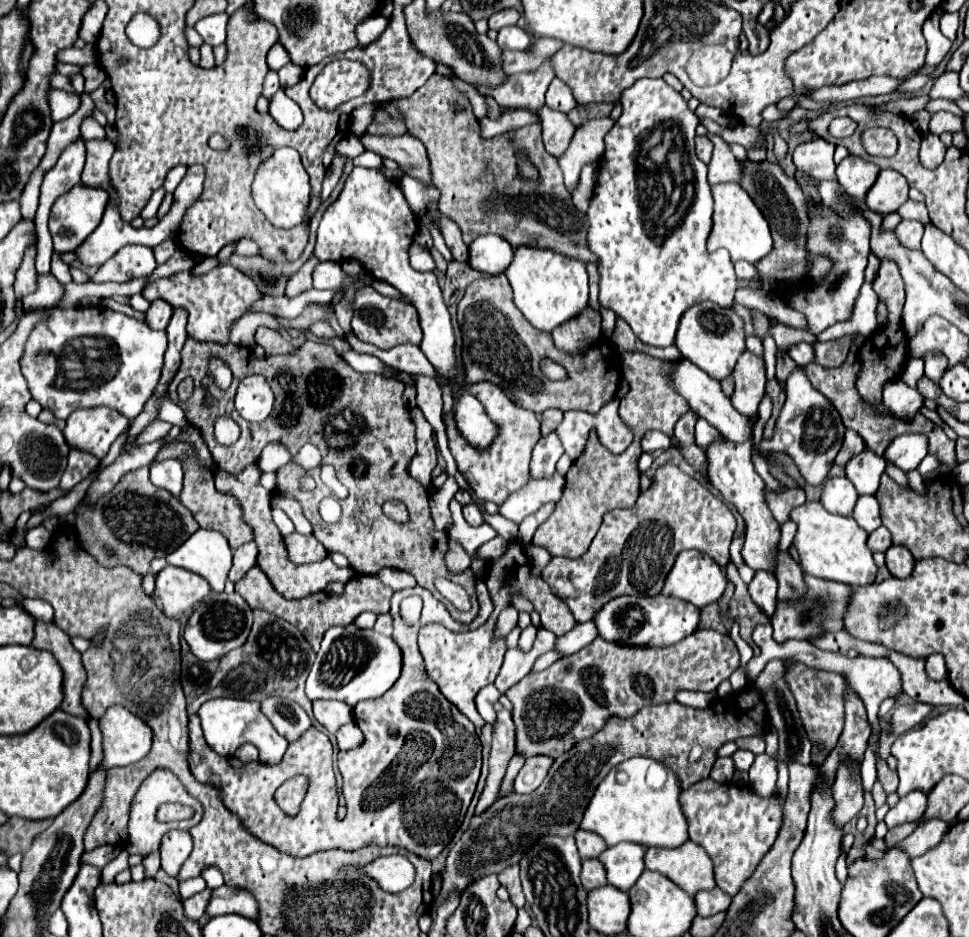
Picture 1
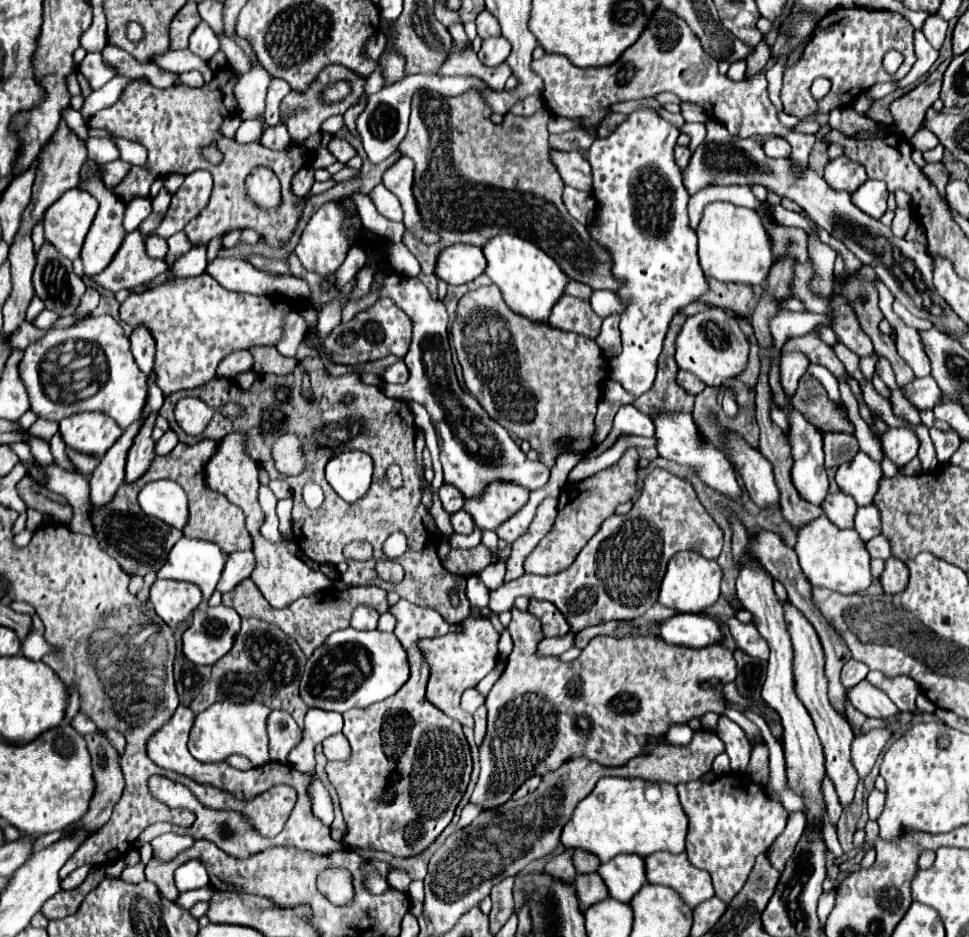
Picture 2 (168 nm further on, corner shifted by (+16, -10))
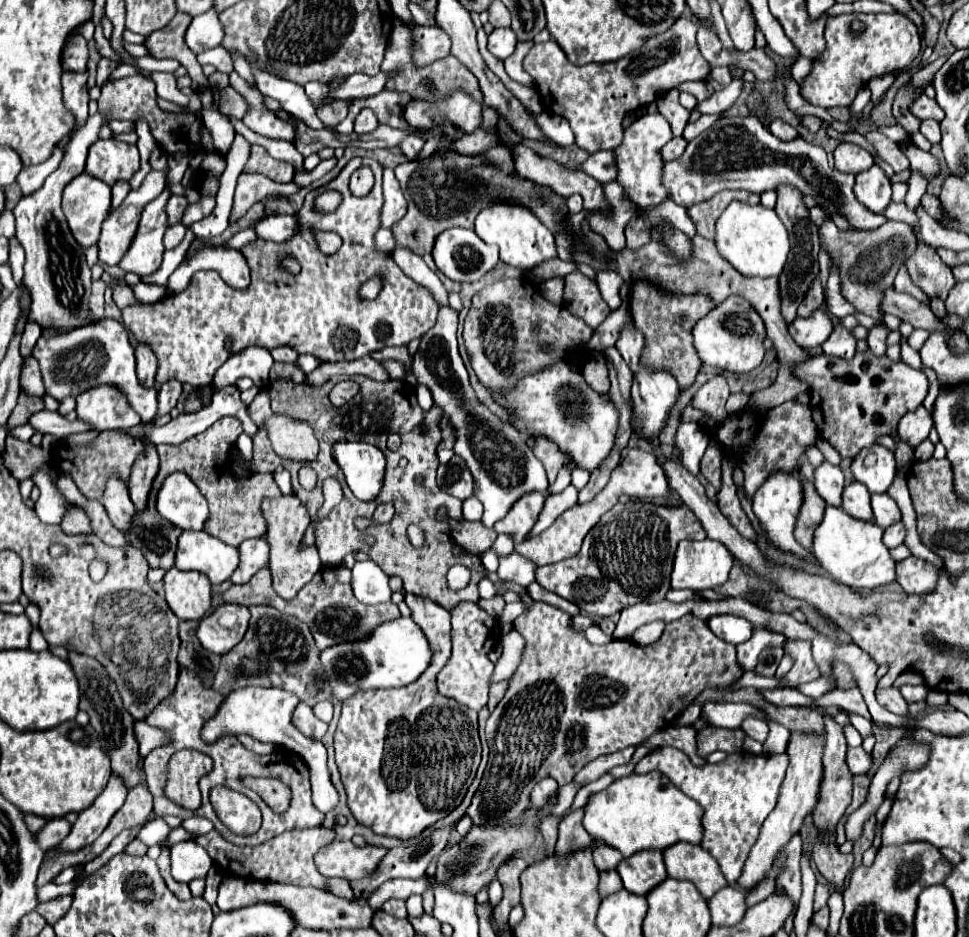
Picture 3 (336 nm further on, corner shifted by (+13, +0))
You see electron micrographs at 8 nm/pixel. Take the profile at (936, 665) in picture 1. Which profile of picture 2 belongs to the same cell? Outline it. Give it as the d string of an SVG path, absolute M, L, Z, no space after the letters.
M868 672L868 682L878 686L880 690L884 690L888 694L888 698L900 708L900 710L914 710L914 700L920 694L920 686L910 680L910 676L896 676L892 680L888 680L888 676L884 676L882 672Z

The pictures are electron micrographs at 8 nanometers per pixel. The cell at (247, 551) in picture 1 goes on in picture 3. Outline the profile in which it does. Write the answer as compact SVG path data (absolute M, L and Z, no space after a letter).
M265 536L245 540L239 546L239 552L241 552L241 562L239 562L239 568L231 576L233 584L249 582L261 568L269 564L269 544Z

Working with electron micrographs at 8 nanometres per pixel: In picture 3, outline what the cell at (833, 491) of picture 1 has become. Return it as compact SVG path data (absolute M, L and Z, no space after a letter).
M853 482L843 490L843 510L859 520L873 520L871 492L861 482Z

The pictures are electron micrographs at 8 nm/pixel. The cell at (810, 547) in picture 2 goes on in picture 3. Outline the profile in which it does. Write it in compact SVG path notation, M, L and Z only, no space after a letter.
M827 506L823 522L815 530L811 552L817 556L819 564L841 584L847 584L853 590L875 590L877 586L895 582L895 560L881 538L883 528L875 522L857 520L851 518L843 508Z

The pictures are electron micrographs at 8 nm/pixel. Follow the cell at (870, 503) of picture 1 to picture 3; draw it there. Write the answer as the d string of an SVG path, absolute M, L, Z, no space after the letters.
M873 494L871 498L873 514L875 514L875 524L881 528L889 528L895 522L901 522L901 512L895 500L889 494Z

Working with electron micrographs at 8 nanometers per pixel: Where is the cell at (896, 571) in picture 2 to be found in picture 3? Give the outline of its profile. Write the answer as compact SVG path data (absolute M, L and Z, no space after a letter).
M915 556L907 558L905 562L897 562L897 582L907 594L929 594L935 590L937 578L939 568L931 566L931 562Z

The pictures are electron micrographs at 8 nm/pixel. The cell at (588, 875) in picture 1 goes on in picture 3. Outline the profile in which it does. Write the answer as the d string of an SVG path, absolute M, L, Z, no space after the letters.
M607 870L601 872L601 880L599 880L599 894L601 898L607 898L609 894L615 894L623 888L623 882L619 878L619 874L615 870Z

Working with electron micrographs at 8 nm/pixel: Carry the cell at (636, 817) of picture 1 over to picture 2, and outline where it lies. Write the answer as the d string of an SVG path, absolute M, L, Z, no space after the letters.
M606 776L600 778L596 788L582 800L572 820L562 830L562 844L564 848L582 848L600 856L600 862L608 862L616 854L638 854L648 856L654 852L670 852L680 854L684 852L684 840L688 830L688 818L682 812L678 802L676 786L668 782L660 782L658 788L662 792L660 800L648 802L644 792L652 786L640 778L620 778L620 776Z

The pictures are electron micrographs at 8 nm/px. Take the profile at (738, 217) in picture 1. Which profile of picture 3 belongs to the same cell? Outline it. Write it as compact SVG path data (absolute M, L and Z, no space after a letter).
M731 202L717 220L715 244L719 254L743 276L779 276L789 254L789 234L775 214L761 204L749 206L743 202Z

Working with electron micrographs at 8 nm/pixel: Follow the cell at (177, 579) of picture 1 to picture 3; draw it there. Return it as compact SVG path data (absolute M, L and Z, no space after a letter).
M169 570L165 574L165 598L181 620L201 620L211 608L211 582L201 572Z

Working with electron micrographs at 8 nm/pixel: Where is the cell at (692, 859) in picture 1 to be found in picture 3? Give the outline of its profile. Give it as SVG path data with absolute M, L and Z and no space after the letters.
M677 842L663 852L669 878L689 880L697 886L703 898L713 898L729 882L723 878L717 860L697 844Z

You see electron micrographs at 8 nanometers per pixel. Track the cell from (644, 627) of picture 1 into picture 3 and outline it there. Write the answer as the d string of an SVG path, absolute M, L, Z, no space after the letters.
M721 614L709 618L709 628L715 636L723 638L729 644L739 644L747 642L753 634L753 624L741 616L731 616L731 614Z

